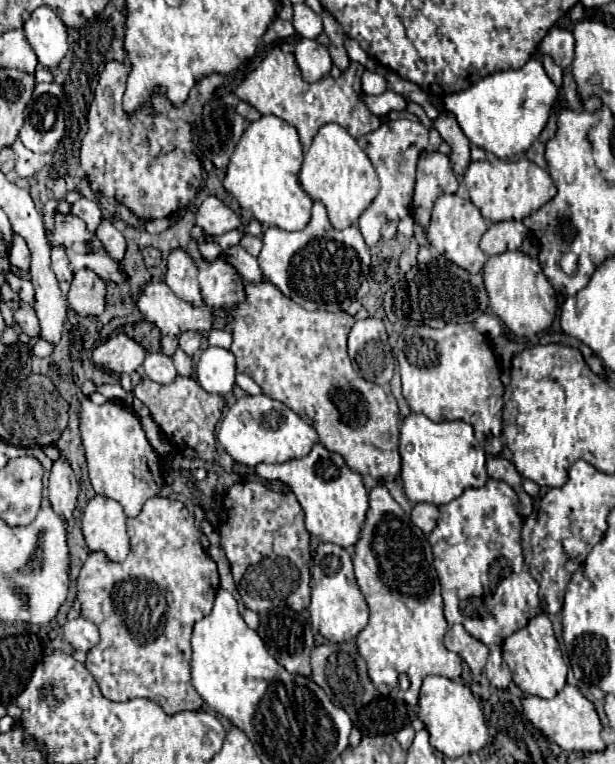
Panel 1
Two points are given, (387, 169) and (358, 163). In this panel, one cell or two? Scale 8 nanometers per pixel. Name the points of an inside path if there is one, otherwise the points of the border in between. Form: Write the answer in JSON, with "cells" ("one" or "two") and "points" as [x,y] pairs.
{"cells":"two","points":[[356,223],[359,216],[371,205],[380,188],[378,174],[375,172],[369,157],[363,152],[357,141]]}

